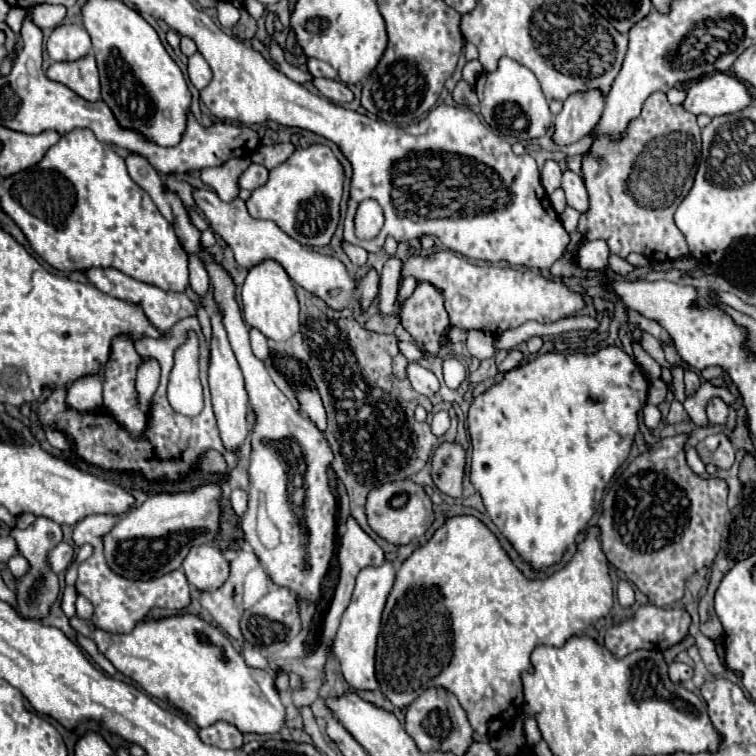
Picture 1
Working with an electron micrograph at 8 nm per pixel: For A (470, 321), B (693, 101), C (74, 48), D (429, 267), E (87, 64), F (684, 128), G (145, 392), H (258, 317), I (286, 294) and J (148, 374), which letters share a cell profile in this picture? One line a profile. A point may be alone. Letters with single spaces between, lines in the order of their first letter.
A D
B
C
E
F
G J
H I

